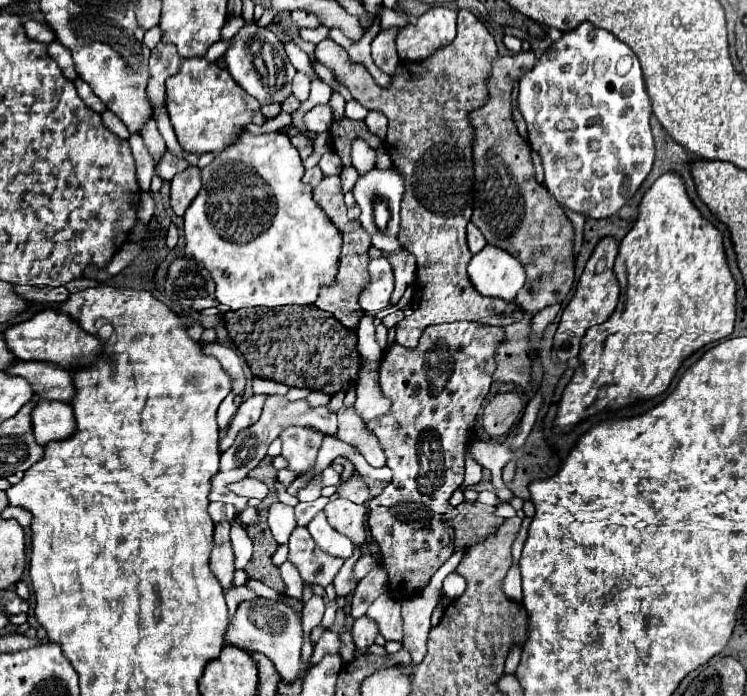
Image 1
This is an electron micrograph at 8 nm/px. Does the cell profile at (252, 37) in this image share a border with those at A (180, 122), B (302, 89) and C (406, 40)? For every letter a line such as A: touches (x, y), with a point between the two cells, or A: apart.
A: touches (242, 87)
B: touches (290, 83)
C: apart

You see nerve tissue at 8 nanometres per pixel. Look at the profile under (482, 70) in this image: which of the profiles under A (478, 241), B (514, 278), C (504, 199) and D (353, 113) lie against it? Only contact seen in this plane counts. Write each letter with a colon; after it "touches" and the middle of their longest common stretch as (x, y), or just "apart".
A: touches (466, 239)
B: touches (478, 291)
C: touches (474, 135)
D: touches (361, 104)

